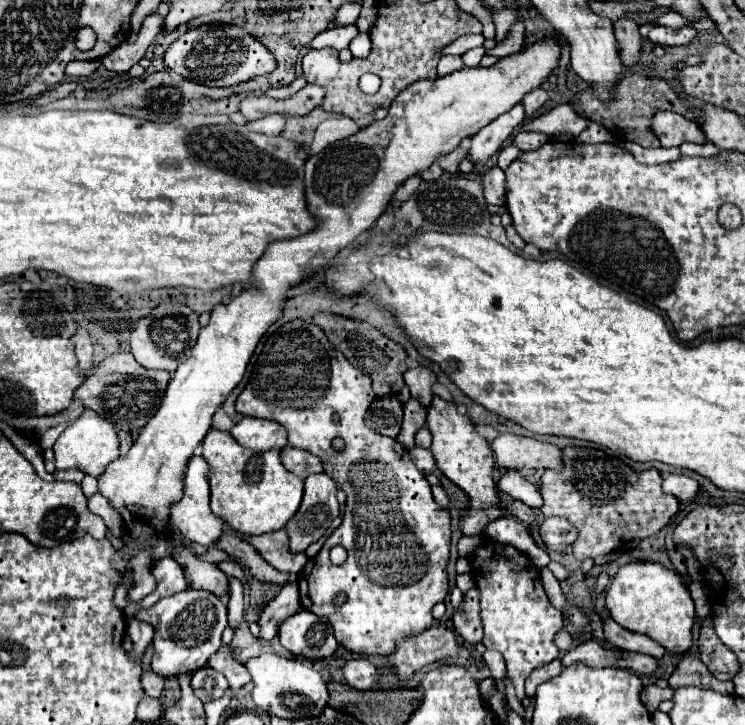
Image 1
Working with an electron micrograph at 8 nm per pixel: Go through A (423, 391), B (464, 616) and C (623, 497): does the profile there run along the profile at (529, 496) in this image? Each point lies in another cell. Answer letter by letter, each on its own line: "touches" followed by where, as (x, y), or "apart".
A: apart
B: apart
C: touches (541, 496)

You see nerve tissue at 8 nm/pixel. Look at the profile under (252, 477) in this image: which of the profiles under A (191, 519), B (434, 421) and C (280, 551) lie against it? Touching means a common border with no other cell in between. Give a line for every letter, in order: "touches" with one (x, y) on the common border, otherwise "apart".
A: touches (210, 493)
B: apart
C: touches (262, 533)

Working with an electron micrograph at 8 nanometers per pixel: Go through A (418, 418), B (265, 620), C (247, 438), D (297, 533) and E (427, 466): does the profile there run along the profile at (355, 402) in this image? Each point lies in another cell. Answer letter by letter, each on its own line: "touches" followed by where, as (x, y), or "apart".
A: touches (401, 444)
B: touches (298, 594)
C: touches (270, 420)
D: touches (332, 478)
E: touches (414, 463)

